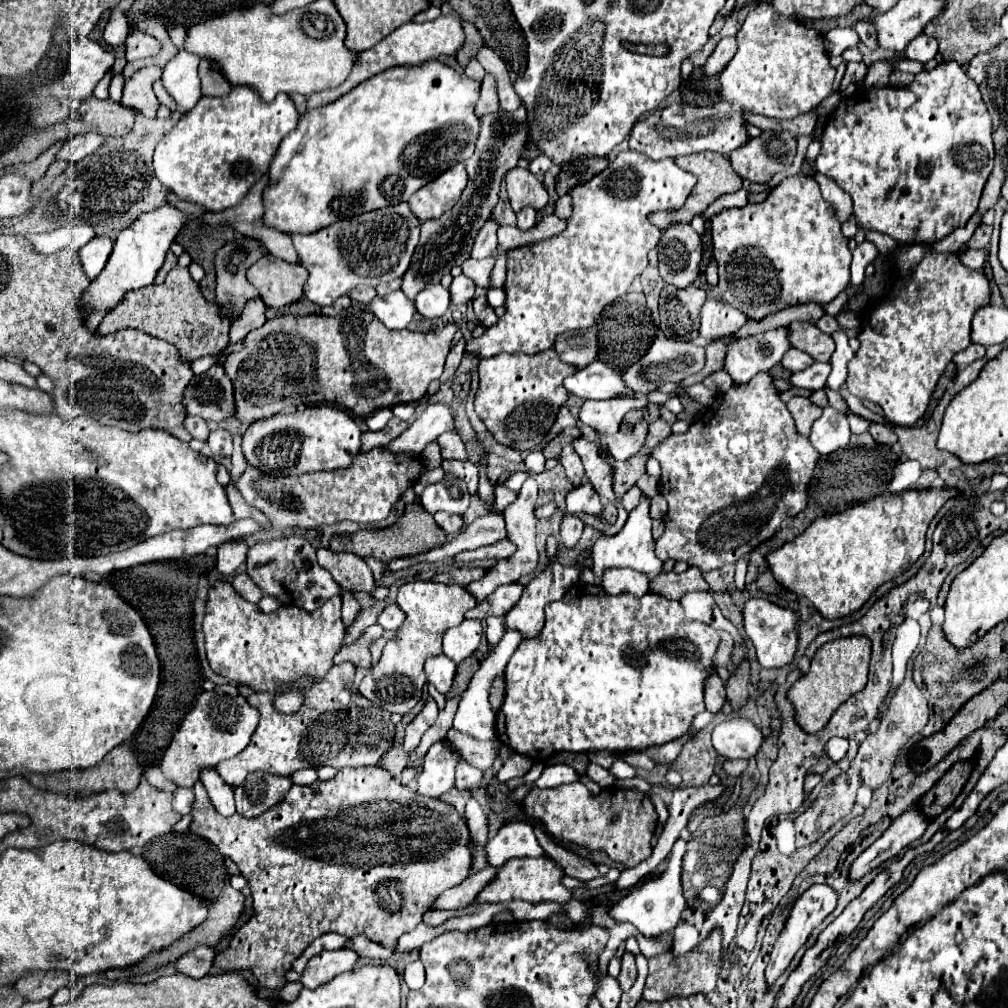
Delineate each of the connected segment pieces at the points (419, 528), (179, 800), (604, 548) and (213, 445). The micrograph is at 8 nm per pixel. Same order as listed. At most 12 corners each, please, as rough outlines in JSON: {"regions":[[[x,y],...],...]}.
{"regions":[[[420,502],[396,526],[330,540],[332,552],[390,562],[448,542]],[[192,788],[174,790],[174,808],[190,814],[194,804]],[[640,502],[616,536],[592,550],[596,584],[606,568],[662,574],[650,502]],[[216,430],[208,438],[214,456],[232,454],[228,430]]]}

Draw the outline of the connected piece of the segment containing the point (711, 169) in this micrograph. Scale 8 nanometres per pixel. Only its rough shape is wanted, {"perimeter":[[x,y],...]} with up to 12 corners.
{"perimeter":[[716,152],[680,156],[698,178],[678,212],[656,212],[660,230],[702,214],[716,198],[742,188],[730,160]]}

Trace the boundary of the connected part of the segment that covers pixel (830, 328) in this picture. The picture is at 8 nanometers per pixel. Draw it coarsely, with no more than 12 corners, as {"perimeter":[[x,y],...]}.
{"perimeter":[[824,316],[816,324],[822,332],[836,332],[840,324],[834,316]]}

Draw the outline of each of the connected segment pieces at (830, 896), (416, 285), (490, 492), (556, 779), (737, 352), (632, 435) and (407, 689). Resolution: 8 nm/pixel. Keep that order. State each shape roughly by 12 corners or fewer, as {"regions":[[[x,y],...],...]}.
{"regions":[[[812,886],[790,906],[766,980],[788,968],[810,932],[834,912],[838,892]],[[524,106],[480,118],[468,186],[422,222],[410,300],[468,260],[526,140]],[[480,474],[478,494],[488,510],[494,504],[494,486]],[[566,764],[546,766],[534,782],[552,788],[580,780],[578,772]],[[788,328],[728,348],[724,368],[744,384],[774,368],[790,348]],[[648,426],[632,432],[600,434],[600,444],[616,460],[636,454],[648,434]],[[458,584],[400,586],[406,620],[362,678],[390,714],[418,704],[426,658],[476,598]]]}

